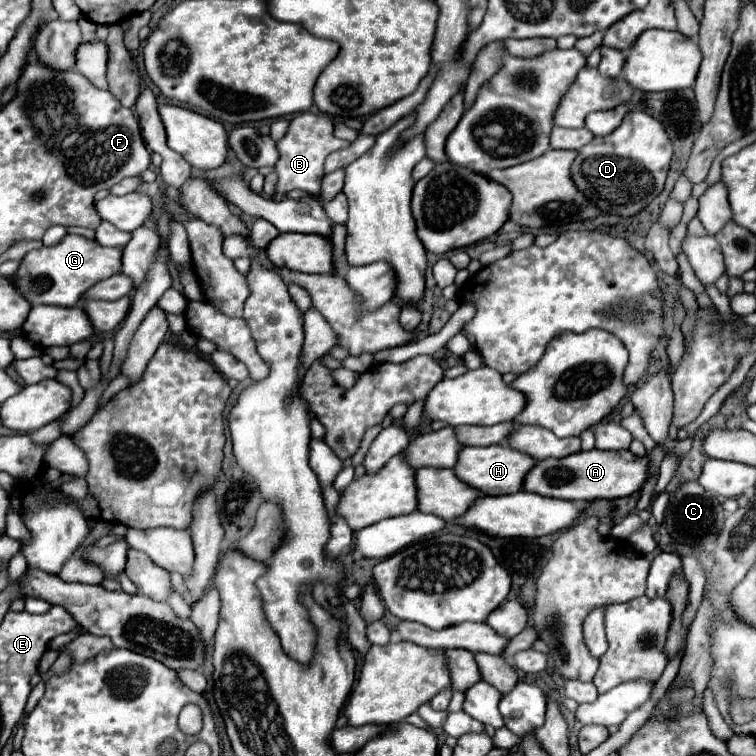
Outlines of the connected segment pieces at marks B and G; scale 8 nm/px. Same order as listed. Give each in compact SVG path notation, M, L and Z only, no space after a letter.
M301 112L291 120L289 132L277 142L279 160L275 164L275 172L279 176L275 194L285 194L289 190L305 190L311 194L319 194L319 184L323 178L323 162L329 152L341 150L349 146L349 142L339 140L333 136L333 120L327 114L313 114L313 112Z
M67 234L57 246L43 246L27 254L15 274L15 286L33 306L75 306L91 286L117 272L121 272L121 248L105 248L97 240Z

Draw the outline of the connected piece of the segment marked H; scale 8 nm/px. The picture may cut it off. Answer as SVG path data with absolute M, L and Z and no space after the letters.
M497 444L497 446L465 446L459 452L459 462L453 468L455 474L467 482L473 488L479 488L486 495L505 495L515 493L523 488L523 480L527 472L535 466L537 462L529 456L523 454L509 444Z

